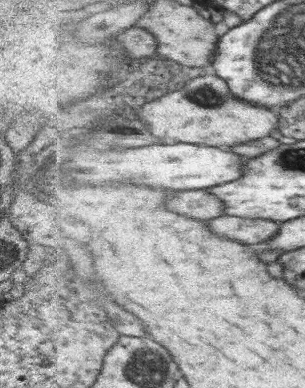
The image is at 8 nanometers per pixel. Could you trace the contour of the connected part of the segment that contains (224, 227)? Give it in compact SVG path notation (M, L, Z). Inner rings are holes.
M224 215L208 221L216 235L260 247L280 232L282 224L272 220Z

